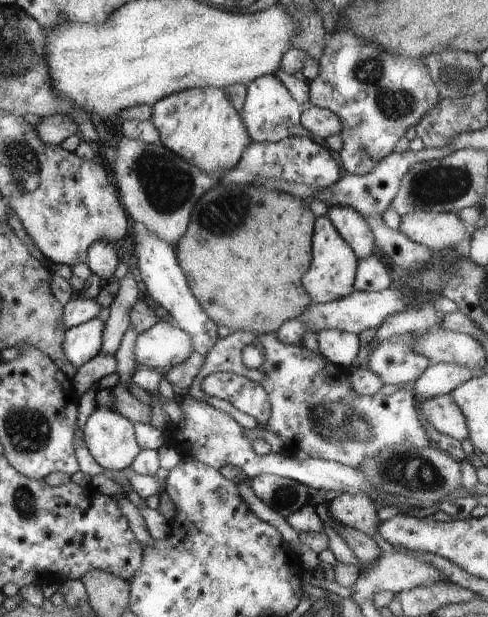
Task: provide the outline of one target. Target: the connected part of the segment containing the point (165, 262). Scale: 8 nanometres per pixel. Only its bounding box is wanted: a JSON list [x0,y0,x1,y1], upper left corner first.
[130,223,219,356]

